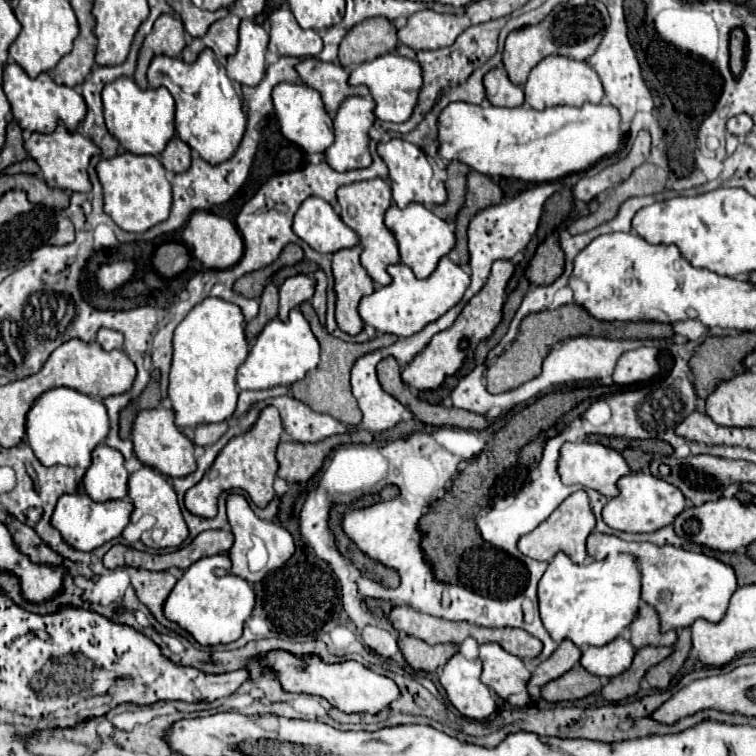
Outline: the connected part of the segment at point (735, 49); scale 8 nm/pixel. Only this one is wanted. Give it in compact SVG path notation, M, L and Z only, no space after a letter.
M734 29L730 33L730 69L734 77L742 73L742 67L744 67L744 31Z

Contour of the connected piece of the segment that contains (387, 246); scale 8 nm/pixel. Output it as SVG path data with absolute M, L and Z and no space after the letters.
M368 179L368 181L358 181L358 183L344 185L344 187L338 189L336 195L338 195L338 203L340 203L340 217L342 217L342 221L352 231L356 231L356 235L360 237L364 269L368 271L368 275L372 277L376 287L388 285L392 281L392 277L388 275L386 267L400 261L398 243L394 239L394 235L388 231L388 227L384 225L384 213L392 205L390 185L384 179Z

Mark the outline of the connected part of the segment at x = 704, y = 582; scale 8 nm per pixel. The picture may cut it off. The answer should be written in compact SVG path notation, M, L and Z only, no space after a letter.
M594 531L588 537L588 557L606 559L608 555L614 555L614 553L630 553L632 557L636 557L640 565L640 575L642 575L642 581L640 581L642 599L658 611L662 633L670 629L690 627L696 619L720 623L722 617L726 615L732 593L738 589L734 569L714 557L706 557L704 553L686 551L674 545L628 543L614 535L602 535L598 531Z

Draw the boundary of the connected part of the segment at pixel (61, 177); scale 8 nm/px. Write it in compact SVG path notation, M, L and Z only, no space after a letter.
M60 123L54 133L48 133L48 135L32 133L26 139L24 147L26 147L28 155L40 165L42 177L50 187L60 187L60 189L68 189L68 191L90 191L92 189L86 169L88 169L90 157L94 153L100 153L100 149L90 137L84 137L78 131L70 133L66 129L66 125Z

